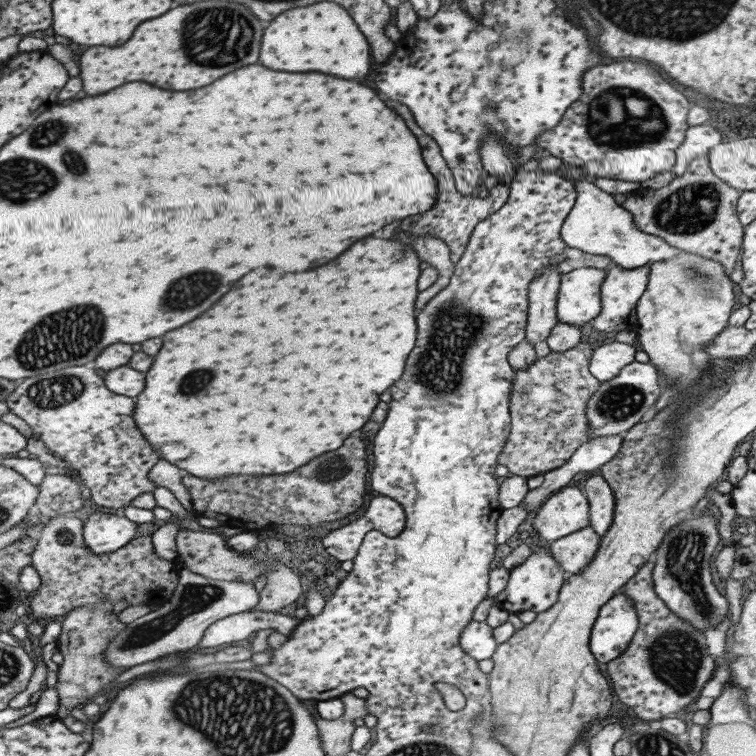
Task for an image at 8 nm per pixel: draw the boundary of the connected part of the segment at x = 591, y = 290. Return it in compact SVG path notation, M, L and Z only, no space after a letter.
M587 266L562 273L557 296L557 321L580 328L594 321L602 310L601 284L606 275L606 269Z

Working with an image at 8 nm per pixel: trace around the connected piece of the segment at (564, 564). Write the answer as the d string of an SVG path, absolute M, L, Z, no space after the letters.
M590 526L564 536L550 545L552 558L565 570L567 576L578 574L591 564L600 547L601 538Z

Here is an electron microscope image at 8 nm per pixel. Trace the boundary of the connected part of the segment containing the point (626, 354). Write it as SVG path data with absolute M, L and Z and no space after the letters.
M613 341L593 350L589 371L600 381L612 380L631 362L634 362L636 347L624 342Z

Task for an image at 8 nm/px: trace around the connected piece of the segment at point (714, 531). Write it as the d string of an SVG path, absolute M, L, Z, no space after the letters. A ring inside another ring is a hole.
M691 515L666 533L656 552L652 576L658 599L664 601L670 612L698 630L708 631L712 626L719 626L725 616L733 613L727 597L715 588L709 567L720 538L716 516Z

